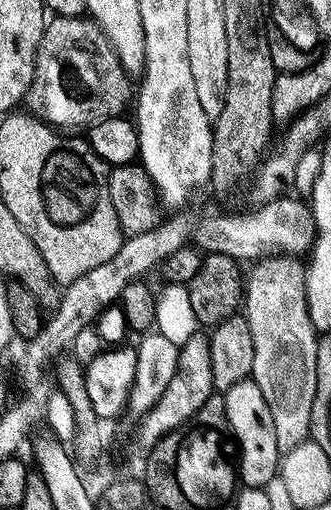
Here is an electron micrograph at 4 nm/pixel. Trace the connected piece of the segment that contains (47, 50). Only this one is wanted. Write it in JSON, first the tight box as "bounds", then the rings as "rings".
{"bounds":[25,16,133,131],"rings":[[[52,16],[46,22],[39,49],[36,51],[35,74],[25,96],[25,104],[28,105],[26,108],[48,125],[62,127],[67,131],[78,130],[75,129],[78,125],[90,127],[110,117],[124,116],[123,108],[126,107],[127,100],[129,105],[133,97],[133,85],[131,89],[130,83],[127,82],[127,73],[128,70],[119,62],[119,57],[113,51],[109,39],[99,30],[99,24],[91,20],[90,16]]]}

